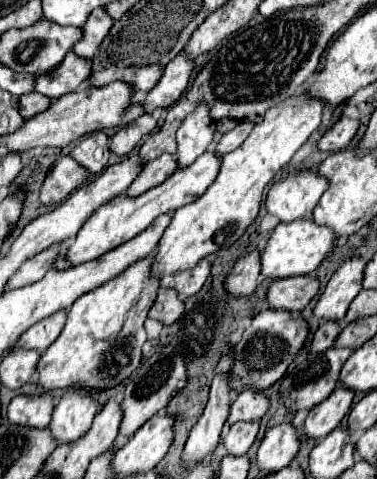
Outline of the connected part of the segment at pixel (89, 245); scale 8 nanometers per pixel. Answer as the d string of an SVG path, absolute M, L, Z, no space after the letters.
M206 151L202 157L198 157L190 167L182 167L178 169L170 179L166 179L162 185L138 195L138 197L126 197L124 193L110 199L110 203L104 203L102 207L98 207L98 211L94 211L94 215L80 227L74 243L68 249L68 259L74 265L98 259L100 255L104 255L110 249L116 249L118 245L134 239L138 233L142 233L158 215L168 213L168 211L176 211L180 207L184 207L186 203L198 199L216 179L218 175L218 167L220 167L220 159L216 157L214 151Z

